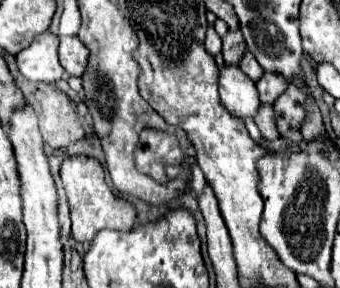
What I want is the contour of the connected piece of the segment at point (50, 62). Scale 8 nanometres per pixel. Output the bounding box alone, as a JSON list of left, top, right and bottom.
[16,30,64,84]

